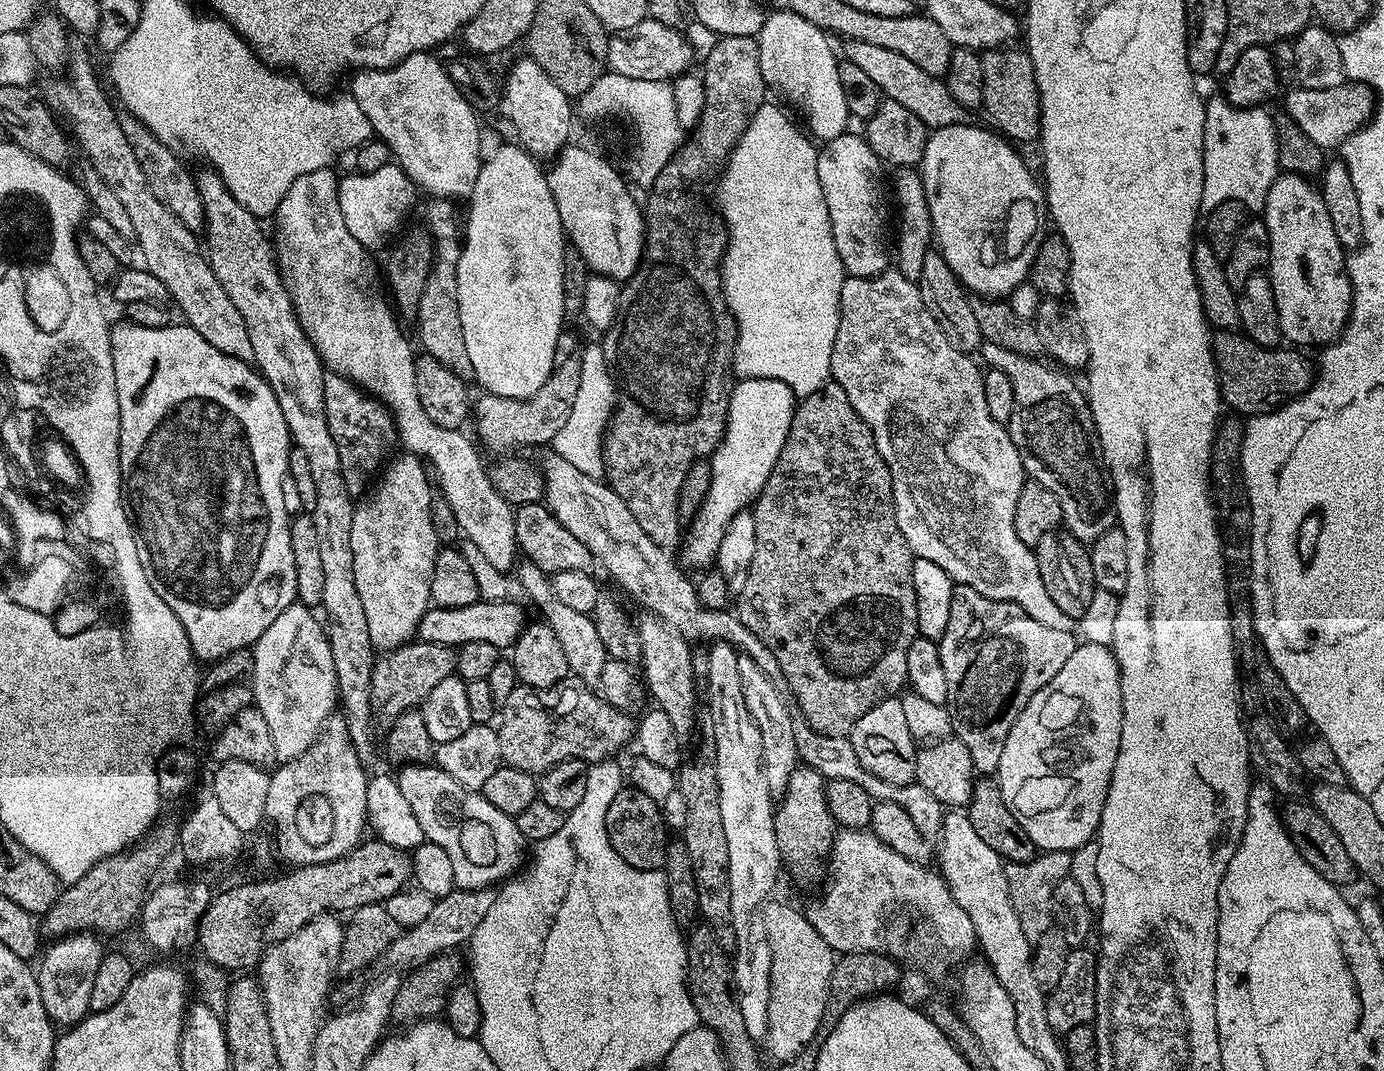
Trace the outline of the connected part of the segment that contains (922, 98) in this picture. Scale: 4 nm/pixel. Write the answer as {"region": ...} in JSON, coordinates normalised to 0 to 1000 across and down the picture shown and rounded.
{"region":[[[610,37],[608,43],[611,56],[619,61],[624,68],[626,68],[626,72],[634,80],[637,88],[651,99],[655,99],[658,106],[663,106],[663,110],[666,110],[671,120],[696,116],[700,111],[700,102],[697,101],[687,90],[683,76],[678,71],[669,69],[669,65],[664,63],[661,58],[658,58],[658,54],[647,49],[647,47],[640,47],[638,43],[631,43],[626,39]]]}

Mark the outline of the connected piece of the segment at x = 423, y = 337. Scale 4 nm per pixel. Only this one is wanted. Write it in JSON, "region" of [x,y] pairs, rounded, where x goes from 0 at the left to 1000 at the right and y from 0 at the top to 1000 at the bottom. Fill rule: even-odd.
{"region":[[[312,185],[309,189],[310,190],[306,198],[306,205],[309,208],[308,216],[312,222],[312,251],[308,260],[308,267],[305,267],[305,278],[302,282],[299,302],[303,309],[303,321],[306,324],[304,326],[338,357],[342,352],[342,342],[340,342],[340,331],[337,331],[337,316],[334,316],[334,297],[331,289],[331,241],[334,231],[334,209],[329,206],[329,194],[327,191],[329,190],[326,186]]]}

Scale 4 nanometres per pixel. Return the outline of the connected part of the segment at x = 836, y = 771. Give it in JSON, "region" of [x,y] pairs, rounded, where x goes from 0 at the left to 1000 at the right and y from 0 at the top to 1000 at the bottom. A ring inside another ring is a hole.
{"region":[[[572,661],[571,679],[574,681],[576,707],[583,716],[591,719],[591,723],[594,723],[598,728],[620,730],[620,734],[623,734],[623,738],[626,738],[626,741],[629,741],[631,748],[639,747],[652,753],[652,756],[655,756],[655,760],[658,760],[660,771],[663,771],[666,782],[674,786],[678,785],[679,779],[682,775],[684,754],[683,752],[678,749],[678,745],[675,745],[675,741],[672,741],[665,732],[660,730],[655,734],[646,734],[646,730],[637,730],[637,726],[629,723],[629,719],[626,719],[623,715],[623,711],[620,711],[620,704],[617,704],[617,697],[613,687],[598,687],[588,682],[582,674],[578,661]]]}

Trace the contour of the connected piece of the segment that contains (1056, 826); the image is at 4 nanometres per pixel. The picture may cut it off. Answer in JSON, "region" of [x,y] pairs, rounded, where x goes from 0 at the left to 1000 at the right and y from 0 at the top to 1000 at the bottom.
{"region":[[[778,600],[776,611],[773,611],[773,614],[770,614],[770,622],[767,622],[767,626],[764,626],[764,629],[762,629],[762,633],[759,633],[759,637],[756,637],[756,641],[753,641],[753,644],[750,644],[750,648],[747,648],[747,652],[744,652],[744,655],[738,663],[738,667],[736,667],[733,678],[730,678],[730,685],[727,685],[727,697],[724,697],[724,711],[719,724],[727,753],[733,760],[733,764],[736,764],[738,775],[741,775],[743,782],[749,787],[749,793],[774,797],[793,780],[796,764],[796,753],[799,749],[799,741],[805,723],[805,711],[808,711],[810,693],[811,641],[809,640],[809,623],[806,617],[806,612],[803,610],[801,601]]]}

